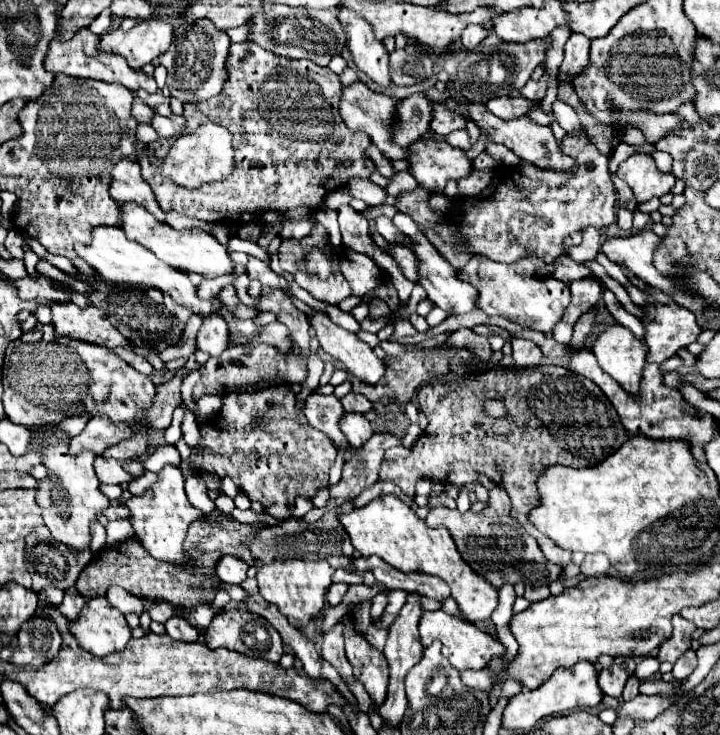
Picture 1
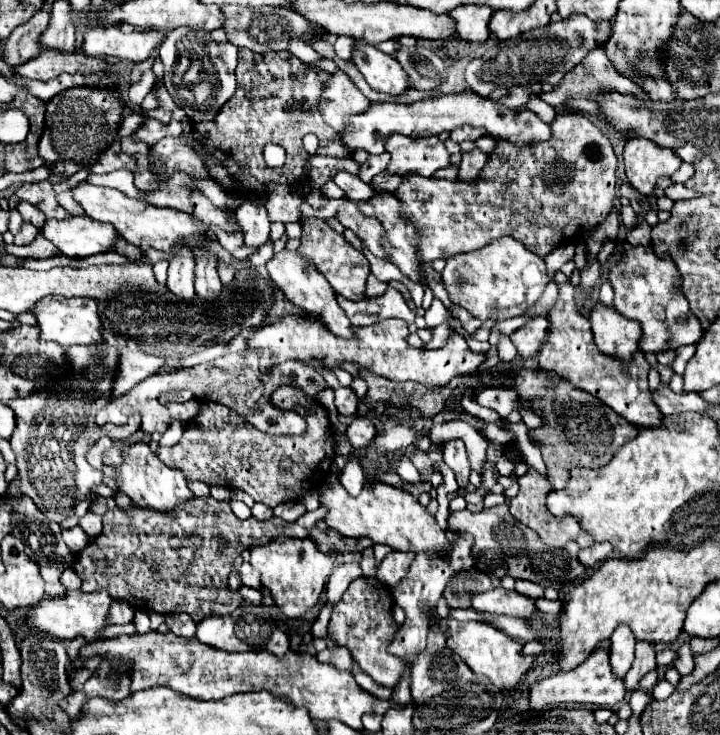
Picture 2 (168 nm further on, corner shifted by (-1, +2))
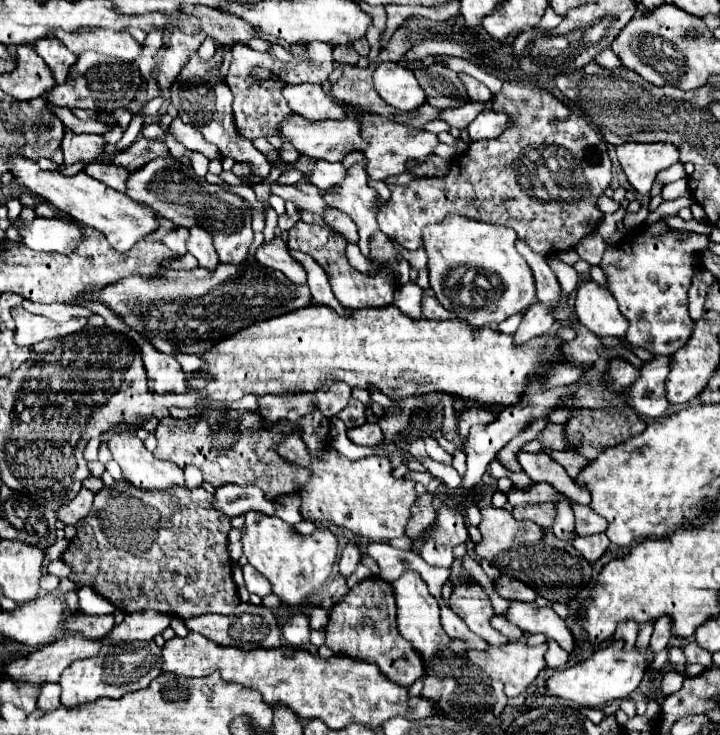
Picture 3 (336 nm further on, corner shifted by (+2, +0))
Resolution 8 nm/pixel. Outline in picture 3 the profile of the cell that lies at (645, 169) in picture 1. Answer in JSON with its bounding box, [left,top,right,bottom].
[617,143,679,195]

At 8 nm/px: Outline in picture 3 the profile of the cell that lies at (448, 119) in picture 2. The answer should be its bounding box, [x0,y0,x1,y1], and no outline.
[281,115,367,163]

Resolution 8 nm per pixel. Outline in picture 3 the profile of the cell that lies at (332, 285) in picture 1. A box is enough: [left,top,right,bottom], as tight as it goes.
[287,221,397,309]

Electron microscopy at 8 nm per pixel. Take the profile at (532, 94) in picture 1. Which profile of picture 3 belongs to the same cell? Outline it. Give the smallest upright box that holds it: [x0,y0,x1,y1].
[439,97,493,129]

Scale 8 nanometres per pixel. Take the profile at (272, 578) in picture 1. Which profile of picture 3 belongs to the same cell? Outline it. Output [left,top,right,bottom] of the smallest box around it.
[243,511,337,609]

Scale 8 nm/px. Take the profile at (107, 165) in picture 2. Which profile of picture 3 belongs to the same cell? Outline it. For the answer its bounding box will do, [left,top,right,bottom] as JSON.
[63,131,105,163]

